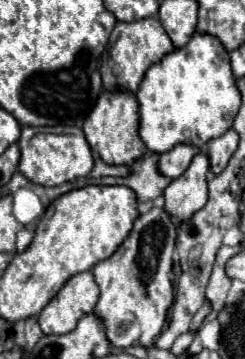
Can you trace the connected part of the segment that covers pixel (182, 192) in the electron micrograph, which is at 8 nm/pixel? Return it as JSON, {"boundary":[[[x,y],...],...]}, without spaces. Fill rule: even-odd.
{"boundary":[[[204,153],[196,155],[190,167],[164,189],[166,199],[166,213],[180,221],[190,221],[190,217],[206,205],[208,187],[206,187],[206,173],[208,173],[208,157]]]}

